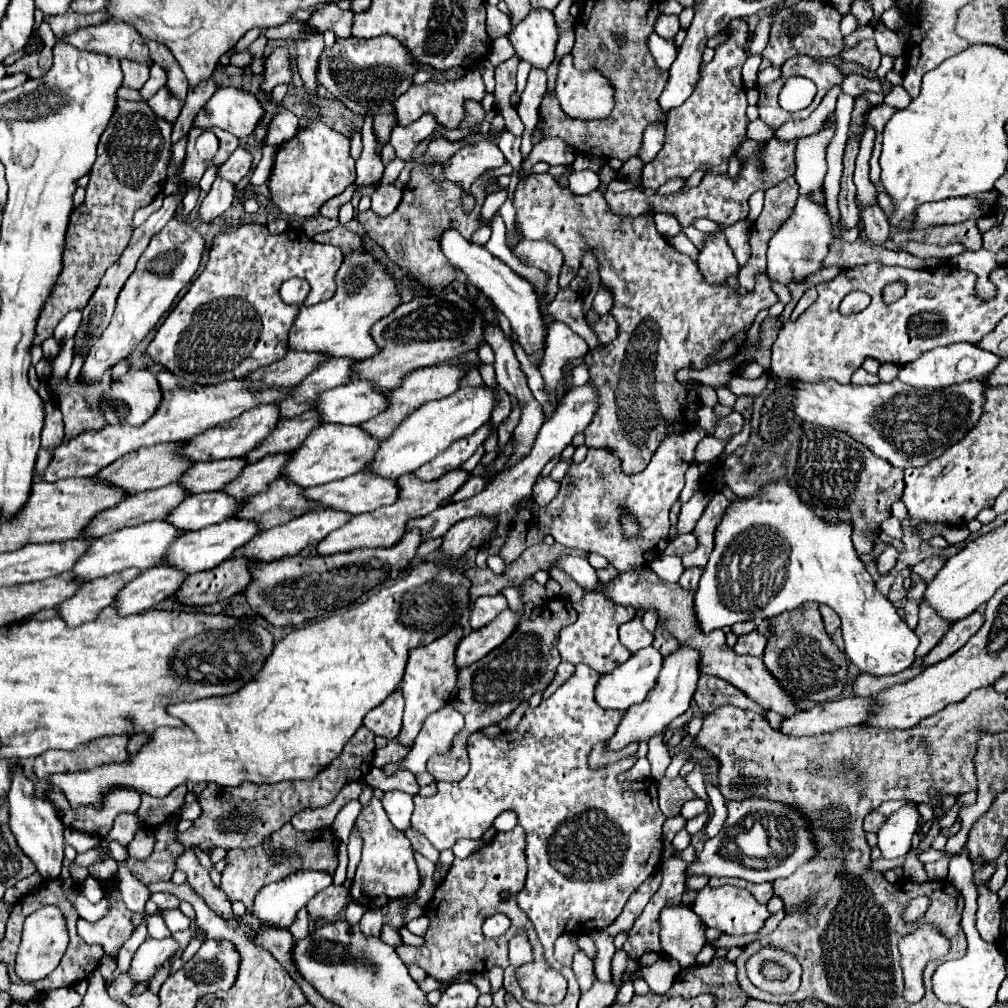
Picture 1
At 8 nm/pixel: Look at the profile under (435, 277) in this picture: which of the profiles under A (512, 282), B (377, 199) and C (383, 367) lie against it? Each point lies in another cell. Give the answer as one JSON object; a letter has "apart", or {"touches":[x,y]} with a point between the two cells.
{"A":{"touches":[441,246]},"B":{"touches":[392,211]},"C":{"touches":[437,294]}}

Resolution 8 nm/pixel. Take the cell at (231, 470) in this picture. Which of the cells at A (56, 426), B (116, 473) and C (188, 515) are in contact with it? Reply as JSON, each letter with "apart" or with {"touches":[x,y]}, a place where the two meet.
{"A":"apart","B":{"touches":[183,472]},"C":{"touches":[204,491]}}

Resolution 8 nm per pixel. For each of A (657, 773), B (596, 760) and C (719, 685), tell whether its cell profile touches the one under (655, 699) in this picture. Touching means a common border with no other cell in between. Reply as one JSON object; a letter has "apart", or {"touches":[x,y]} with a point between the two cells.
{"A":{"touches":[657,734]},"B":{"touches":[619,749]},"C":{"touches":[696,686]}}

